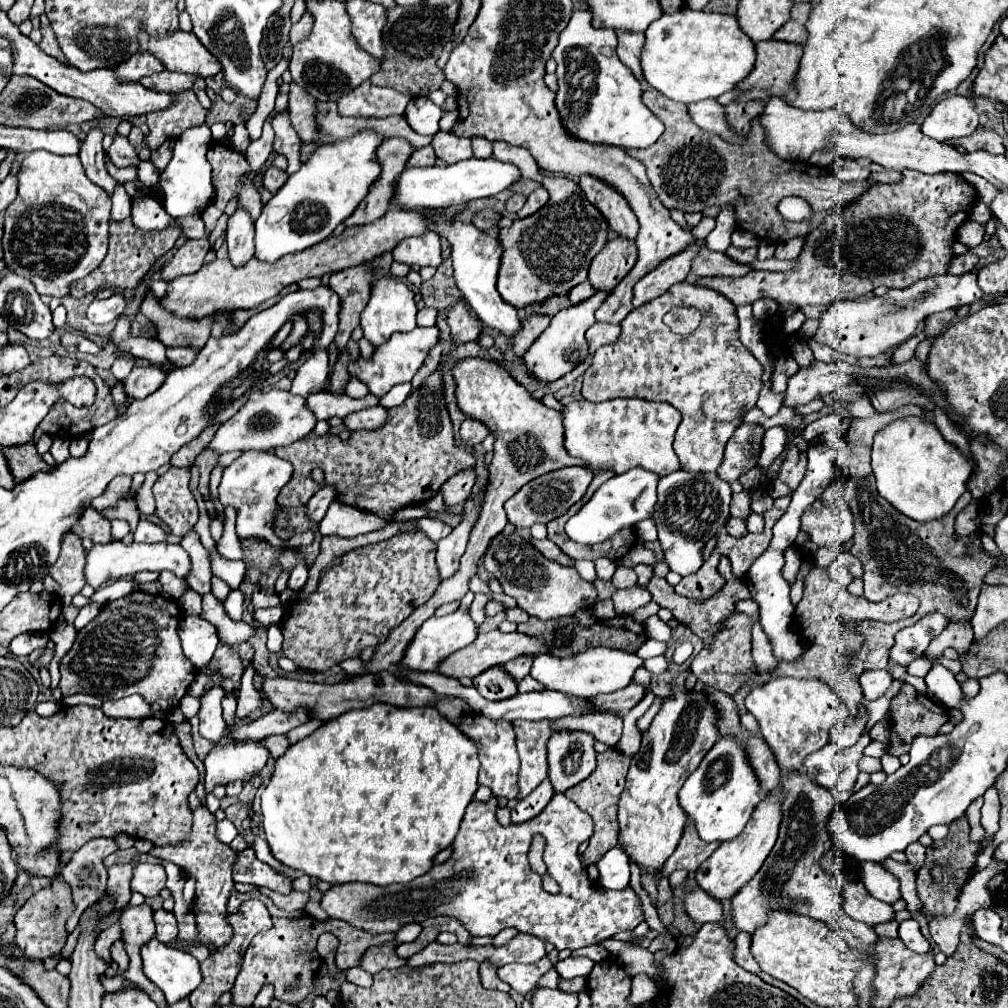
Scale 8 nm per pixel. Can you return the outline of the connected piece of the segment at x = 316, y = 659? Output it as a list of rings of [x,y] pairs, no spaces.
[[[405,531],[387,541],[365,545],[345,553],[339,565],[333,565],[319,581],[317,591],[303,603],[293,603],[287,607],[287,617],[283,617],[283,649],[285,655],[299,667],[311,671],[325,671],[349,657],[359,657],[365,647],[381,645],[389,633],[401,625],[419,605],[423,605],[439,587],[441,577],[435,561],[437,545],[421,531]]]

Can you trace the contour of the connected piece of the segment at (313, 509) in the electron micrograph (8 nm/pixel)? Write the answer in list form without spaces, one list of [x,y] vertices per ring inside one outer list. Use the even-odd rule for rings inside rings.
[[[323,485],[307,503],[307,513],[313,521],[321,521],[329,503],[335,499],[335,487],[331,485]]]

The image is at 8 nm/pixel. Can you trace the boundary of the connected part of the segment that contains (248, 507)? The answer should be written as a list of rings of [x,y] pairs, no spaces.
[[[247,451],[241,453],[229,467],[225,467],[221,483],[219,483],[219,499],[223,505],[231,505],[237,511],[237,535],[241,539],[247,537],[261,537],[269,541],[275,547],[283,547],[285,541],[281,541],[273,529],[271,529],[271,519],[277,509],[277,495],[279,489],[291,479],[291,463],[285,459],[279,459],[273,453],[257,453],[257,451]]]

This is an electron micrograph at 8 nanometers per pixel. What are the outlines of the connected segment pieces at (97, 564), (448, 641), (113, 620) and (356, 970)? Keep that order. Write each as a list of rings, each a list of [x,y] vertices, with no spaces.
[[[121,541],[109,543],[109,545],[93,545],[93,549],[87,555],[87,565],[85,565],[85,579],[93,589],[99,589],[103,583],[109,579],[119,579],[119,577],[131,577],[137,571],[171,571],[177,577],[185,579],[191,571],[191,559],[189,553],[181,545],[173,543],[135,543],[133,545],[123,545]]]
[[[473,592],[465,594],[465,597],[460,600],[459,609],[449,613],[449,615],[443,615],[443,617],[431,617],[427,619],[421,629],[417,631],[417,637],[411,641],[411,645],[407,647],[407,653],[405,657],[401,659],[401,667],[409,667],[409,669],[419,669],[419,671],[435,671],[437,663],[441,659],[445,659],[447,655],[467,647],[469,643],[475,641],[477,633],[479,633],[479,625],[471,619],[469,615],[469,607],[471,607],[471,601],[473,601]]]
[[[141,589],[105,603],[99,615],[77,631],[71,651],[61,659],[59,687],[63,697],[89,693],[107,701],[139,693],[163,711],[175,709],[191,685],[191,661],[185,657],[177,635],[181,617],[177,601]]]
[[[353,967],[353,969],[347,971],[347,981],[353,981],[359,987],[371,987],[373,975],[367,973],[367,971],[363,971],[361,967]]]

